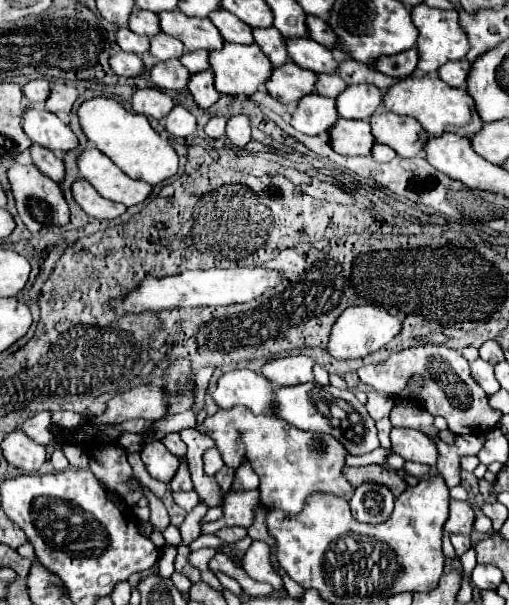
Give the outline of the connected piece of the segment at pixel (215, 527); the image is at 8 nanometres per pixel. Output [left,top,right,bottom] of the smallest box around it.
[201,489,259,533]

